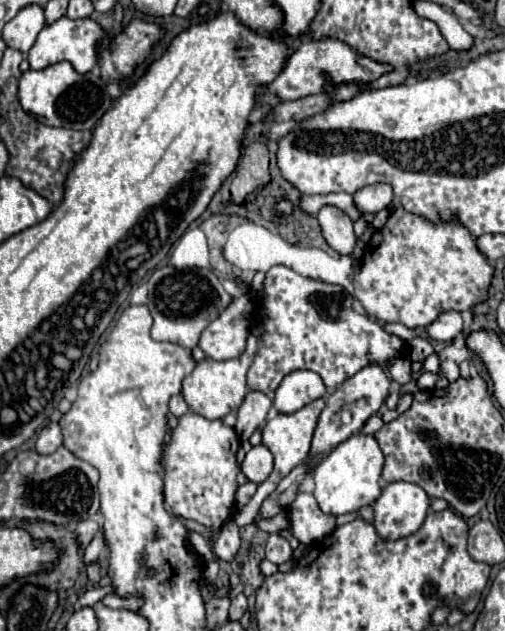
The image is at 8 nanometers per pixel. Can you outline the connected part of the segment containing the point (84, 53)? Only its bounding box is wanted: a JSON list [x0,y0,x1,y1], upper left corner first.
[29,16,113,74]

